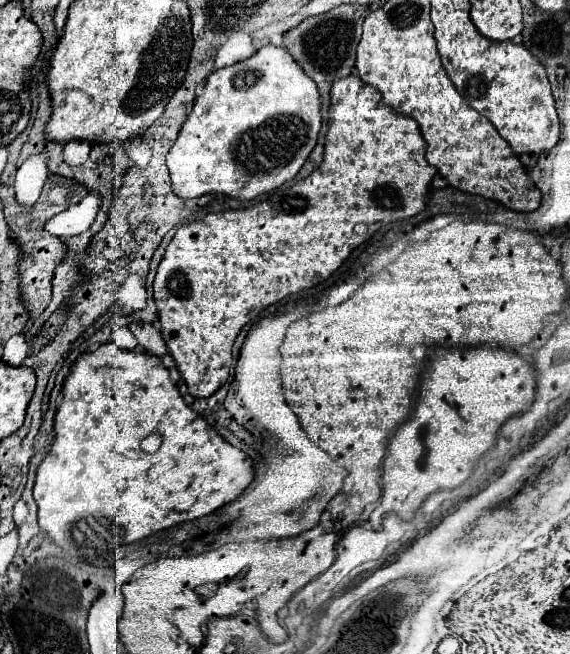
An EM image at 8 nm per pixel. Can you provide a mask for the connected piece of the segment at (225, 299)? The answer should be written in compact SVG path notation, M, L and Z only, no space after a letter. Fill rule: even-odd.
M358 75L338 79L330 95L330 129L324 161L314 173L284 187L280 203L260 201L246 209L210 213L200 221L186 223L166 247L154 279L154 301L160 325L164 325L162 337L166 347L194 397L210 397L226 383L232 365L232 343L240 329L262 309L326 281L382 225L418 215L426 207L426 193L436 169L424 157L426 141L420 135L418 123L394 113L384 103L382 93Z

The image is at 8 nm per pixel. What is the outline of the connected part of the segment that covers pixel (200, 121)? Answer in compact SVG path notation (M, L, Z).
M266 45L246 61L216 69L206 79L204 93L196 97L196 103L166 157L174 193L182 199L224 193L250 201L294 179L316 147L322 127L320 105L322 101L316 83L296 65L296 59L284 47Z

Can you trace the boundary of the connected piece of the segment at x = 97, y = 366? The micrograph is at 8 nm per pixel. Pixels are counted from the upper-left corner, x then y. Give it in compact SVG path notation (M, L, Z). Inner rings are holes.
M104 343L100 345L94 353L86 353L82 355L76 365L74 371L66 377L64 381L64 399L56 411L56 419L54 419L54 443L50 453L44 457L44 461L40 463L38 471L36 471L36 483L34 483L34 499L38 505L38 525L42 531L48 533L48 537L66 553L66 555L74 555L78 561L90 563L90 565L100 565L100 557L106 553L104 549L112 551L116 545L128 545L128 543L136 543L140 539L146 539L158 531L164 531L168 527L174 527L178 523L186 523L204 515L214 513L218 507L234 501L254 479L252 473L252 461L248 459L248 455L236 447L232 447L230 443L226 443L198 413L194 413L182 399L180 391L176 389L176 385L170 381L170 373L168 369L162 365L162 359L148 355L148 353L138 353L138 351L124 351L120 349L116 343ZM148 435L160 435L162 437L162 445L156 453L144 453L140 449L140 443L144 437Z

